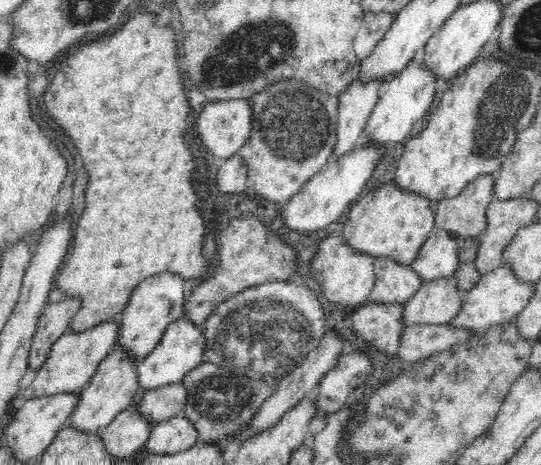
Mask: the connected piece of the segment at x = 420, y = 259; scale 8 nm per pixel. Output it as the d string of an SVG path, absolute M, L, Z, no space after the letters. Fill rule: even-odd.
M435 226L411 264L412 270L424 282L454 275L460 263L459 244L456 236Z

